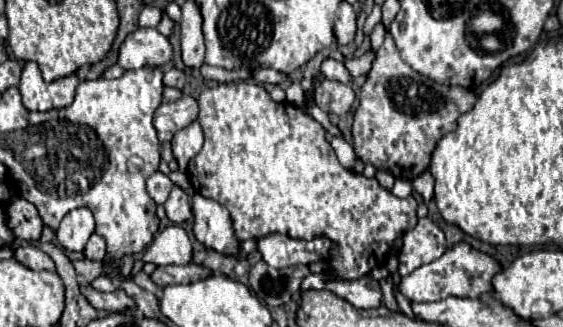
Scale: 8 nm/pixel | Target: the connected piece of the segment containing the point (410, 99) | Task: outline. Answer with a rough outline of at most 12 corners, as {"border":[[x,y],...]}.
{"border":[[390,34],[360,92],[354,150],[414,180],[476,104],[400,60]]}

